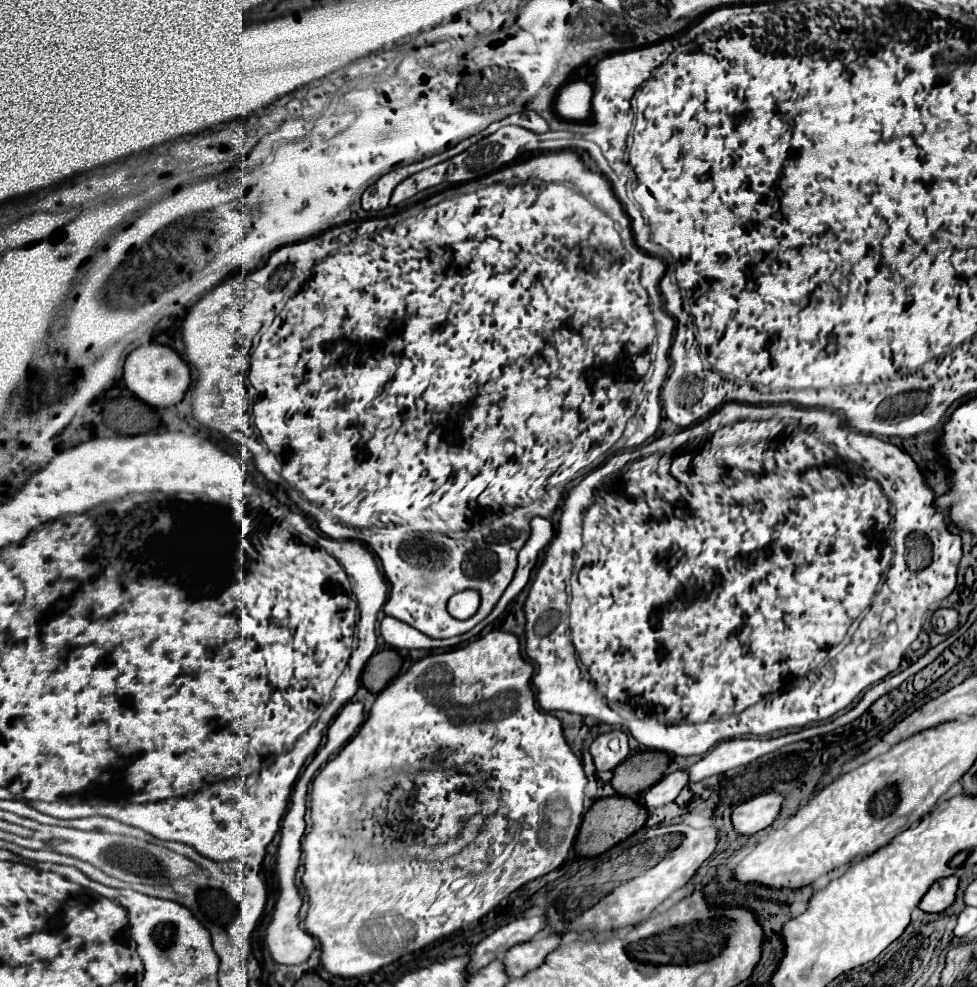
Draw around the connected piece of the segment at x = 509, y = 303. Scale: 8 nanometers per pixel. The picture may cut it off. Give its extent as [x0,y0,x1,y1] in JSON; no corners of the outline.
[182,150,674,639]

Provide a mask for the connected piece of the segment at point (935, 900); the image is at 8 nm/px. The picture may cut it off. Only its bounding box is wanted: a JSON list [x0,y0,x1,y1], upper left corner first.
[920,877,958,913]

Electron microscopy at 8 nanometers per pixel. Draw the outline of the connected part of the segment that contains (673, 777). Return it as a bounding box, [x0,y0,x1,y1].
[644,771,688,809]

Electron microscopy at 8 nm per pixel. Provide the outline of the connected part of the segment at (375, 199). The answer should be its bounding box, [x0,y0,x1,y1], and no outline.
[362,157,440,211]

